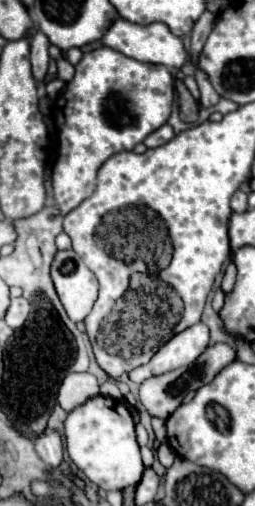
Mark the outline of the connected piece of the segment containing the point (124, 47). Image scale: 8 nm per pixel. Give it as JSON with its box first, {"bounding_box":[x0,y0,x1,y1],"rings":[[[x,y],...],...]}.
{"bounding_box":[103,18,189,68],"rings":[[[119,18],[119,20],[113,22],[113,26],[103,36],[103,44],[113,48],[113,50],[119,50],[121,54],[125,54],[129,58],[135,58],[139,62],[163,64],[167,68],[183,68],[185,60],[189,58],[185,48],[183,48],[183,38],[175,36],[163,22],[135,24],[135,22],[127,22],[127,20]]]}

